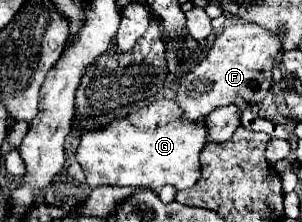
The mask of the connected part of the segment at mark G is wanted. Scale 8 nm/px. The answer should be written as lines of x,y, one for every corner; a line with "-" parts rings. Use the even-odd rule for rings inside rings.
163,100
149,108
141,108
131,118
131,128
107,126
103,130
87,132
77,148
77,162
81,164
87,184
97,186
131,186
161,190
171,184
175,190
191,188
201,176
199,154
207,142
207,126
203,120
185,118
183,110
173,100

